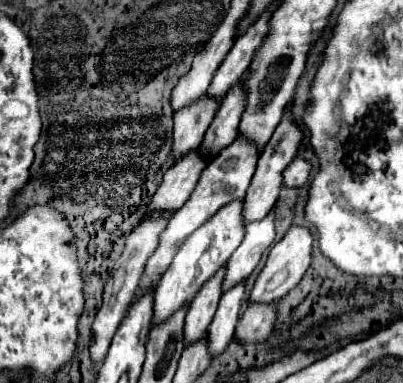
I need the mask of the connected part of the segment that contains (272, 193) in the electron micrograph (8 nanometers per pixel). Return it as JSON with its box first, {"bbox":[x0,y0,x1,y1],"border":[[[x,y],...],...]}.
{"bbox":[243,101,305,223],"border":[[[293,101],[287,105],[281,123],[277,125],[273,137],[269,139],[269,143],[267,143],[267,145],[263,147],[263,151],[261,151],[261,157],[259,157],[259,163],[257,163],[257,173],[253,175],[253,181],[251,181],[251,185],[249,185],[249,189],[247,189],[247,195],[245,195],[243,215],[245,215],[245,221],[247,221],[247,223],[259,221],[259,219],[263,219],[263,217],[271,211],[271,207],[273,207],[273,203],[277,201],[279,191],[281,191],[281,187],[283,187],[283,169],[287,169],[287,165],[297,157],[297,151],[299,151],[301,141],[303,141],[303,137],[305,137],[305,131],[303,131],[301,125],[295,121],[291,107],[293,107]]]}

